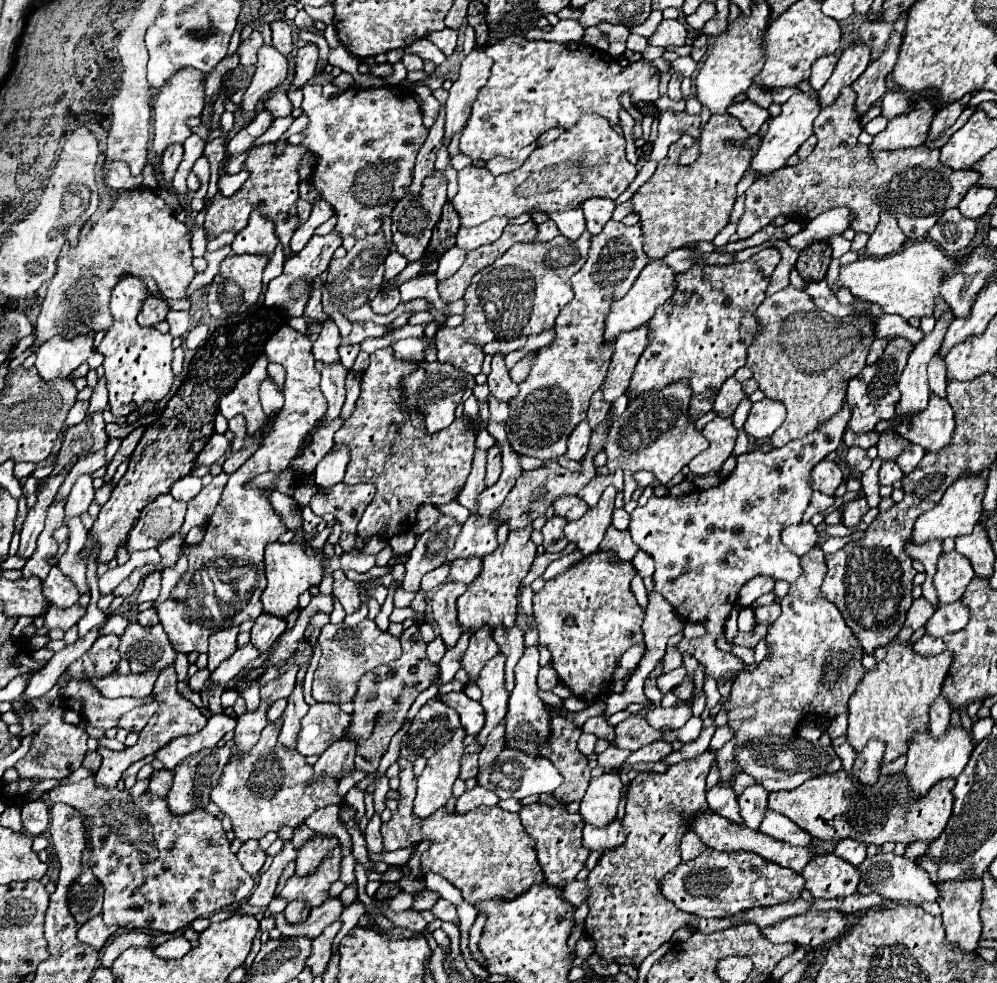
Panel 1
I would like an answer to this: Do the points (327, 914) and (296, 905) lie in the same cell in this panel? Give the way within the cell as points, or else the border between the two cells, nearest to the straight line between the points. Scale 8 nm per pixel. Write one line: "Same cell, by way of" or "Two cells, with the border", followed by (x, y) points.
Two cells, with the border (284, 913), (286, 919), (291, 924), (300, 924), (303, 920), (307, 919), (312, 907)

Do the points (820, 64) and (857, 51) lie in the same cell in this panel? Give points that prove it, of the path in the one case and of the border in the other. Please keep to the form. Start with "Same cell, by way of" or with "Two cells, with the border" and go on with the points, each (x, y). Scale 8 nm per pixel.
Two cells, with the border (818, 93), (831, 77), (833, 70), (835, 70), (838, 57)

